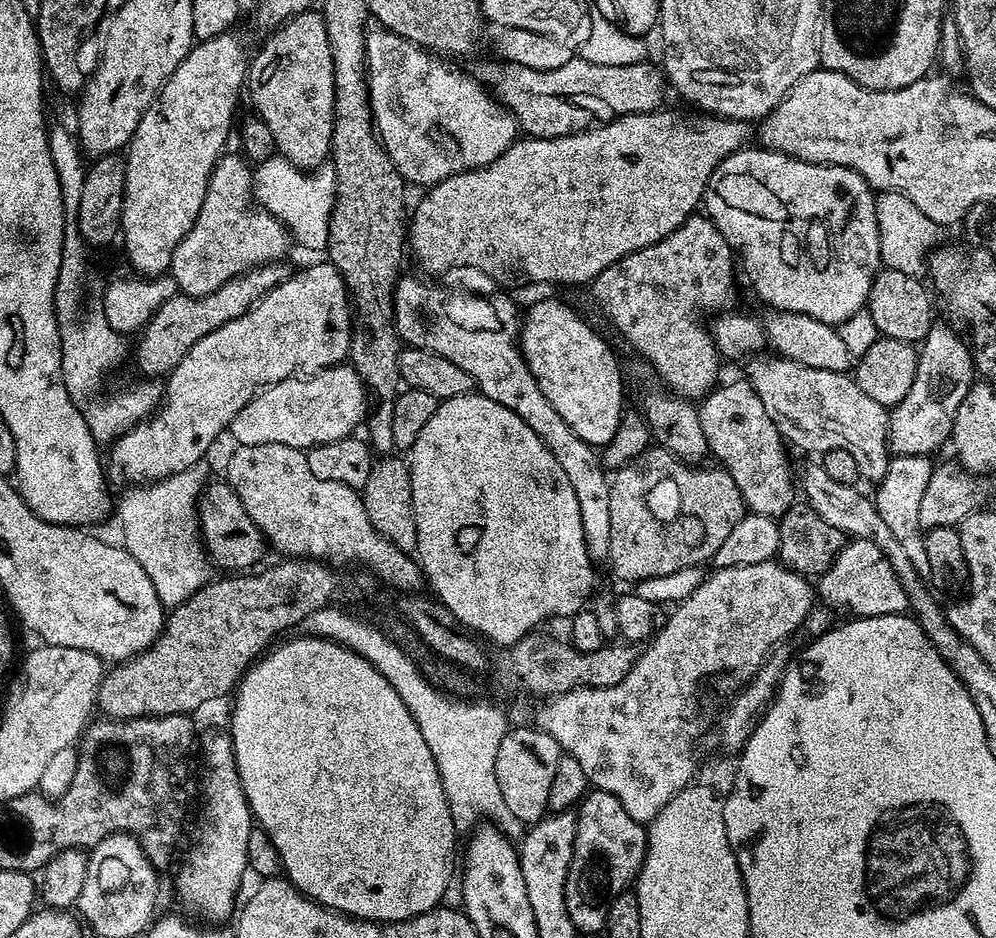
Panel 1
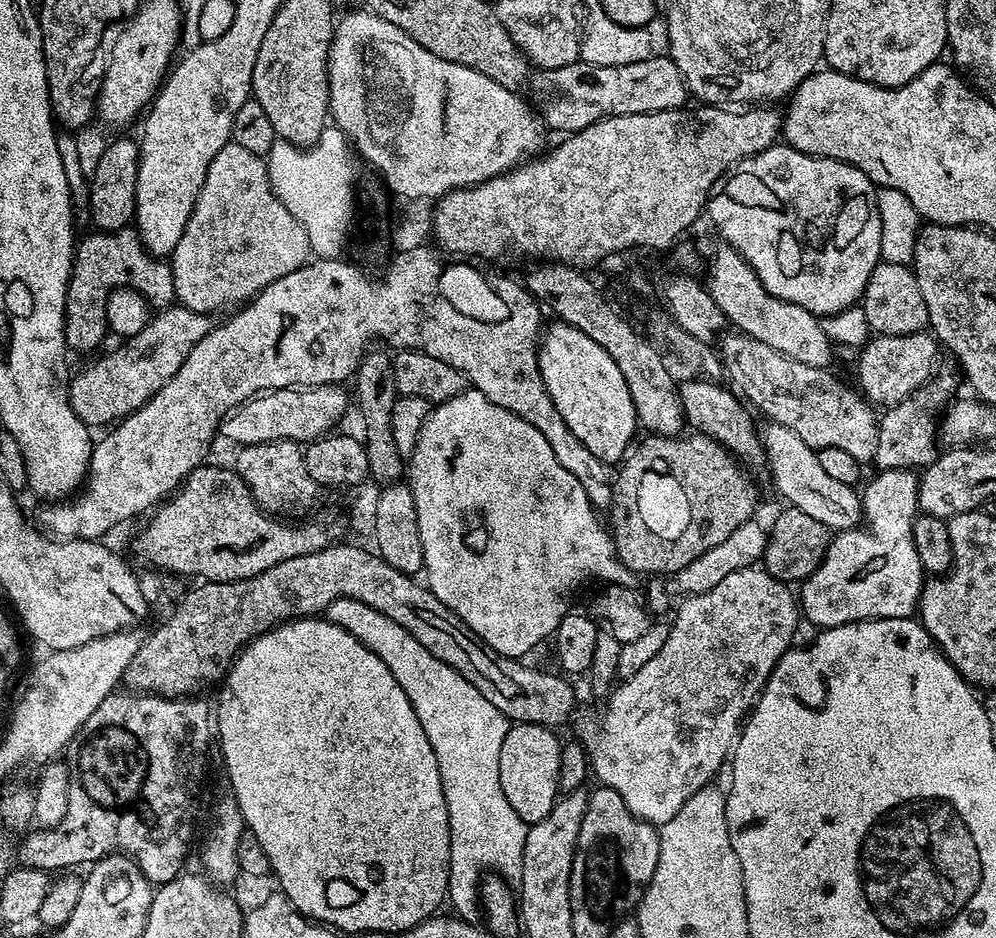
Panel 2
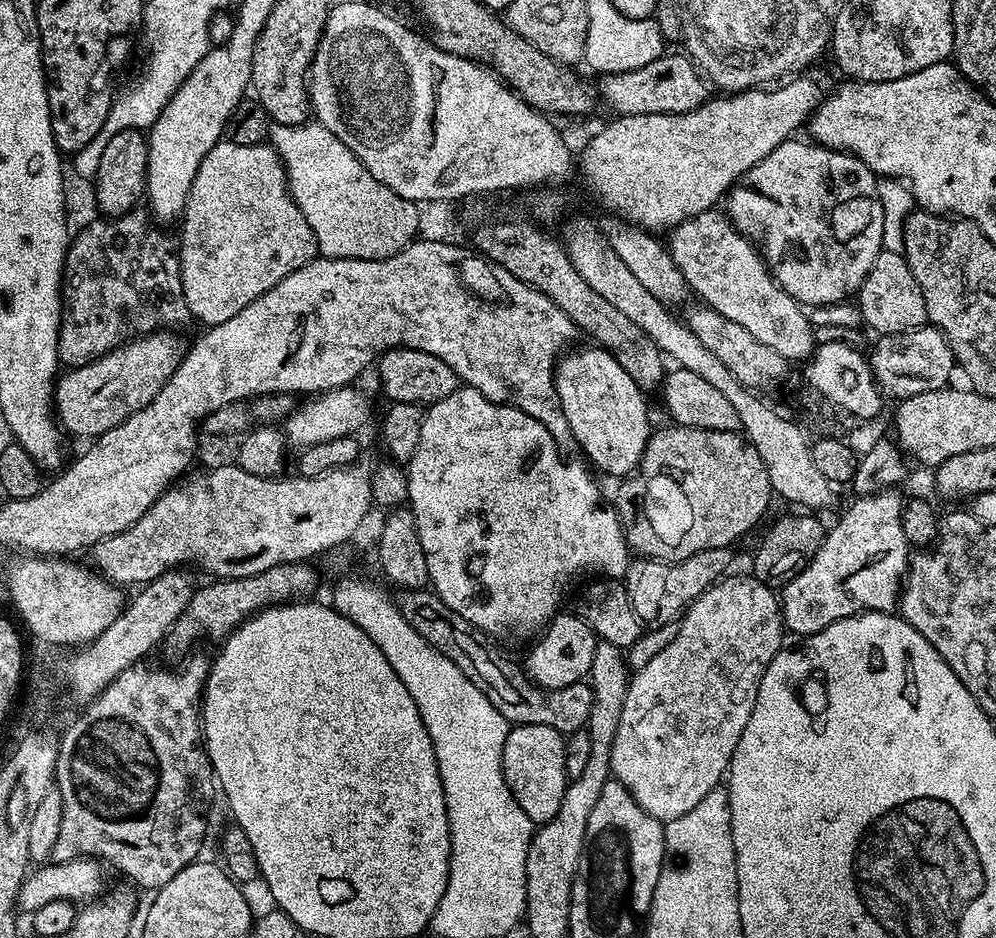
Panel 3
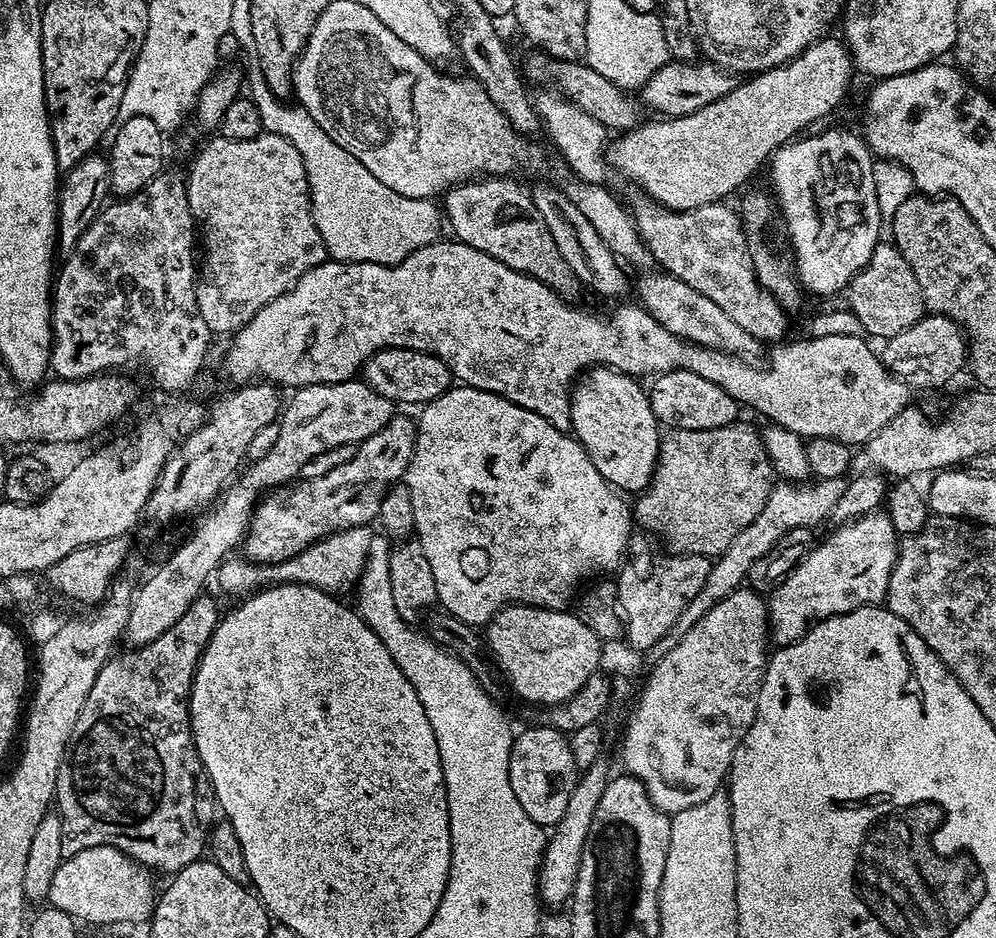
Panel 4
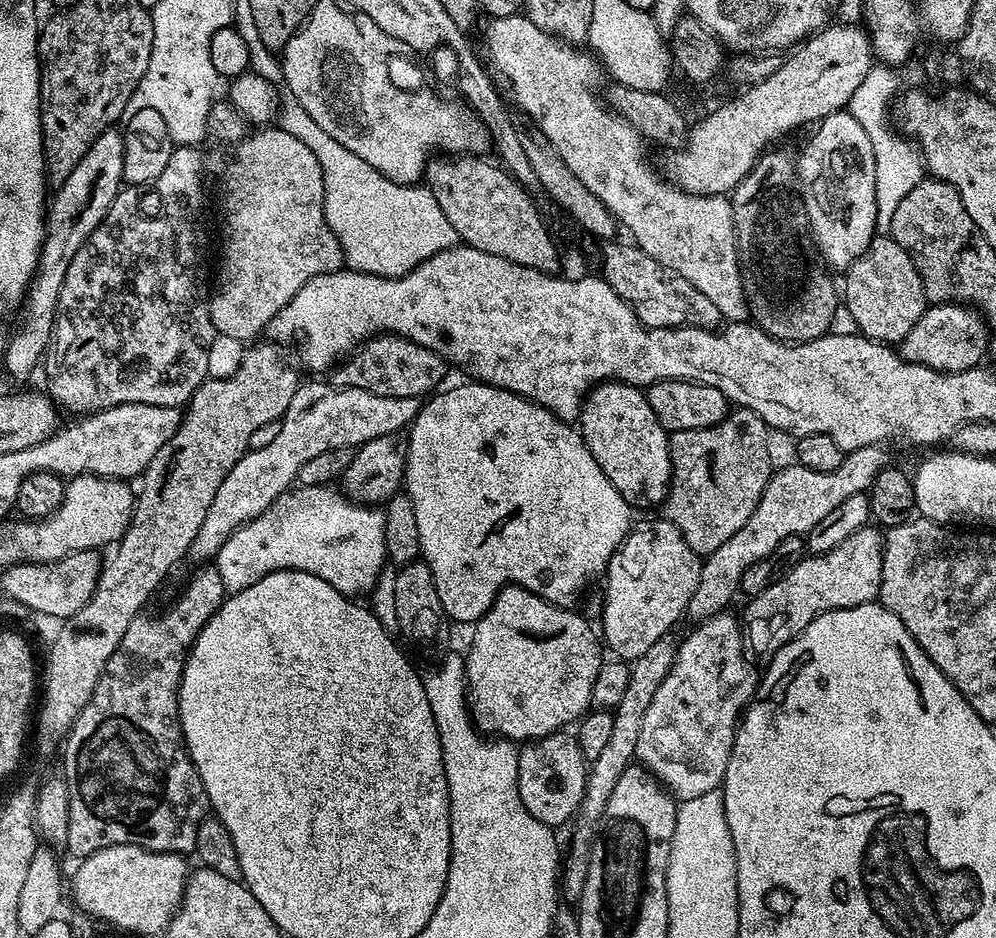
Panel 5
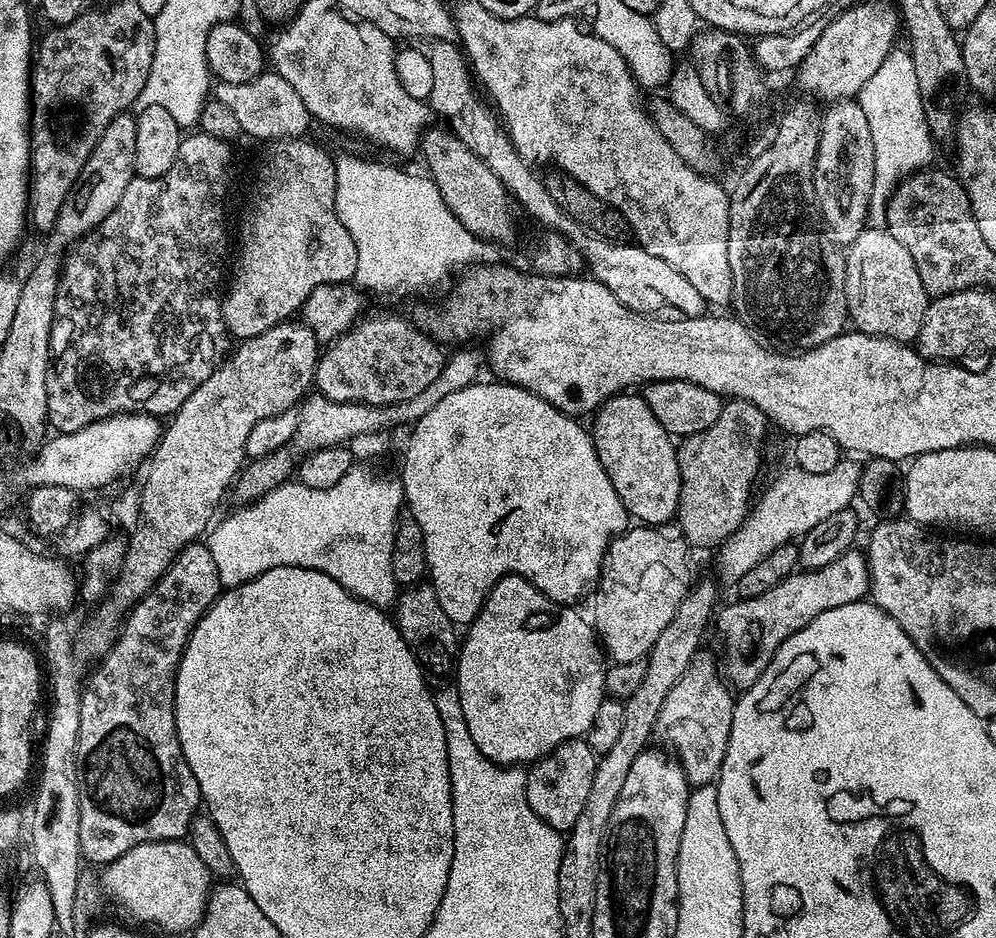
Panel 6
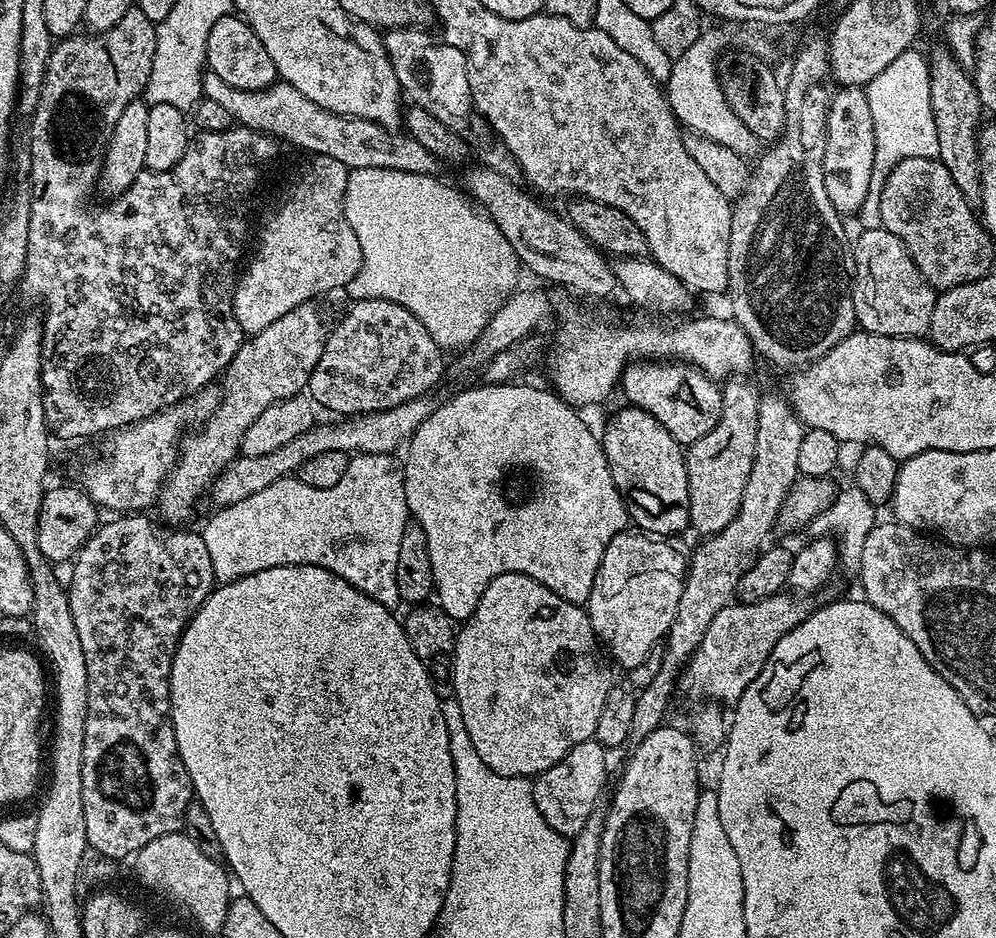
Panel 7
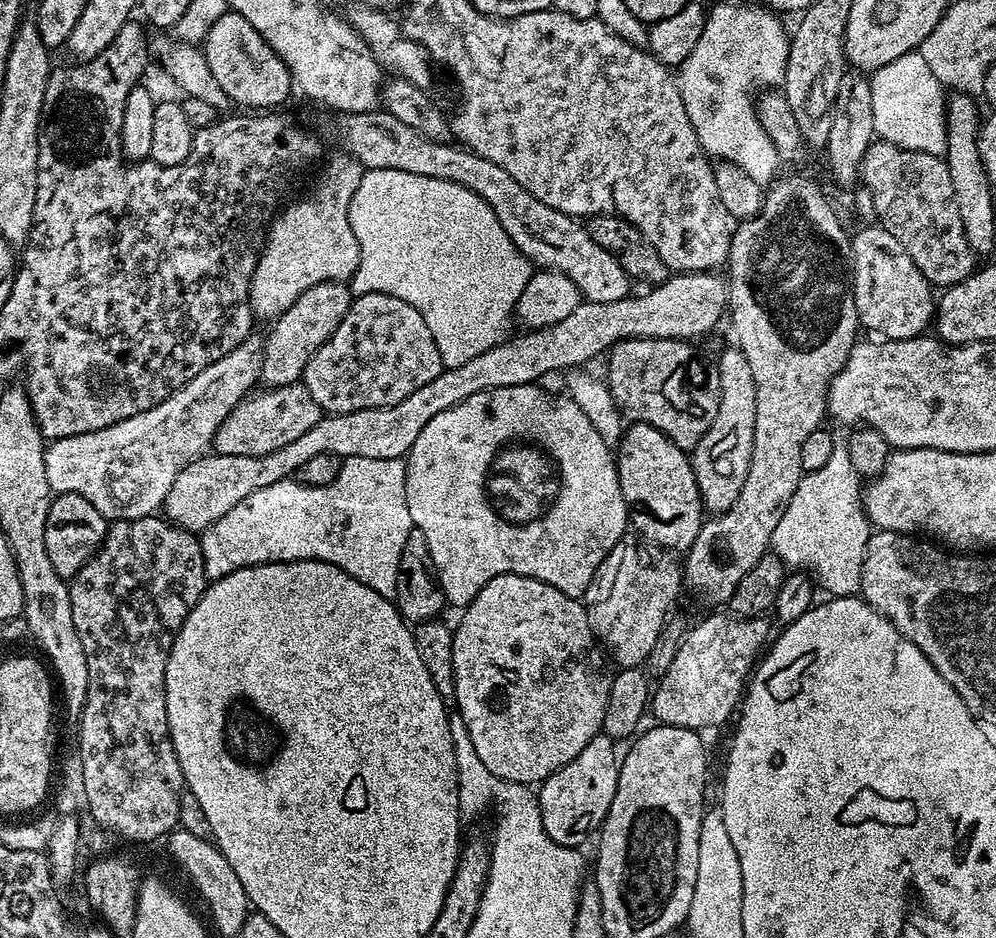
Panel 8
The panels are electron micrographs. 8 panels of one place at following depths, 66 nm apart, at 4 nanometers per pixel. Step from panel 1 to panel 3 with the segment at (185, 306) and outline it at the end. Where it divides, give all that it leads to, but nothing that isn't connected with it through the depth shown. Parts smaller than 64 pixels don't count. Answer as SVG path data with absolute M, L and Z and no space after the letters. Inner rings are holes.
M157 330L147 334L137 335L136 340L129 339L119 348L114 348L104 356L99 356L94 362L86 366L68 368L56 381L54 393L54 411L58 417L58 423L65 433L73 432L76 436L88 436L95 438L106 434L114 426L126 422L142 406L146 406L166 386L166 382L178 370L186 351L186 344L180 341L179 331Z

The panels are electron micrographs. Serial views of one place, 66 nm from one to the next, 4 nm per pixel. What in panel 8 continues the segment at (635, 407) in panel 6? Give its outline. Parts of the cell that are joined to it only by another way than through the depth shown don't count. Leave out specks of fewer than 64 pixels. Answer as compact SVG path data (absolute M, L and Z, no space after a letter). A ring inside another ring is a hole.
M632 422L625 427L620 443L614 452L616 473L624 501L628 503L630 524L637 528L648 540L653 540L653 545L673 553L687 553L688 548L698 538L698 530L706 519L704 503L700 501L698 482L694 478L692 461L689 453L680 448L666 434L662 434L654 426Z

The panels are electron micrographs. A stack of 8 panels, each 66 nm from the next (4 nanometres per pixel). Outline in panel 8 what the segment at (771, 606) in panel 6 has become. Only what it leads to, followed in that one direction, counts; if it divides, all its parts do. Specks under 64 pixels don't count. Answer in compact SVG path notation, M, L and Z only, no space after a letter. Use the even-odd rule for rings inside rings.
M708 616L685 631L678 654L674 654L674 662L670 662L670 670L666 670L666 674L659 677L657 684L660 685L657 688L655 685L650 696L651 715L656 715L660 724L705 730L704 728L716 728L719 724L726 723L728 719L729 721L733 719L746 691L750 673L761 659L762 649L769 643L770 635L768 636L768 624L764 616L747 618L724 616Z

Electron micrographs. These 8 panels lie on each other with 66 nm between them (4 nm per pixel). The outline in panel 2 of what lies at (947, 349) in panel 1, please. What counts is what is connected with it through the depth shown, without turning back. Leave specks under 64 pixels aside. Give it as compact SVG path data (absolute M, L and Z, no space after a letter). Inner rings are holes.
M942 368L903 402L885 409L886 414L882 414L878 420L878 446L875 447L873 460L879 471L902 468L920 470L936 461L940 453L939 447L935 447L938 442L938 422L931 410L943 409L953 399L955 390L955 374Z

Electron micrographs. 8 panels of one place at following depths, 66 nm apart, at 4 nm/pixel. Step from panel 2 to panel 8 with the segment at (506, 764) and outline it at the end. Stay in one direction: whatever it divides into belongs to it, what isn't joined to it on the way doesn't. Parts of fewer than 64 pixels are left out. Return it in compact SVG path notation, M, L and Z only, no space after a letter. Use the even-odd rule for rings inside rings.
M603 734L593 738L566 766L562 766L557 772L552 772L545 778L538 788L540 813L542 814L542 826L546 834L554 842L562 846L580 848L588 840L588 835L595 833L601 827L610 810L610 802L614 802L614 790L618 786L617 745L608 736Z

